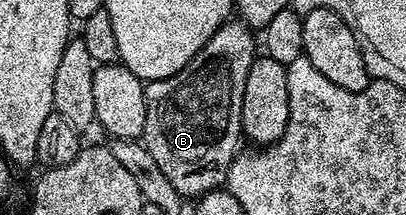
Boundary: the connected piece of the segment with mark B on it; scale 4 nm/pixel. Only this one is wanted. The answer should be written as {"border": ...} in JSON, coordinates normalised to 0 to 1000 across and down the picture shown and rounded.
{"border":[[[564,88],[552,102],[552,121],[537,144],[527,144],[527,163],[507,200],[507,219],[498,219],[498,237],[488,237],[488,256],[478,256],[478,274],[468,274],[468,293],[458,293],[458,312],[443,340],[433,340],[426,358],[411,358],[397,377],[369,377],[357,391],[355,437],[360,442],[360,591],[350,670],[369,702],[369,721],[379,721],[379,744],[389,753],[389,781],[409,814],[409,833],[419,833],[419,851],[429,851],[429,888],[438,888],[446,921],[490,926],[505,898],[515,898],[522,879],[544,874],[559,847],[562,800],[571,772],[586,698],[594,688],[596,605],[596,423],[606,423],[606,349],[616,349],[616,312],[635,247],[635,191],[626,177],[623,140],[613,135],[599,98],[589,88]]]}

